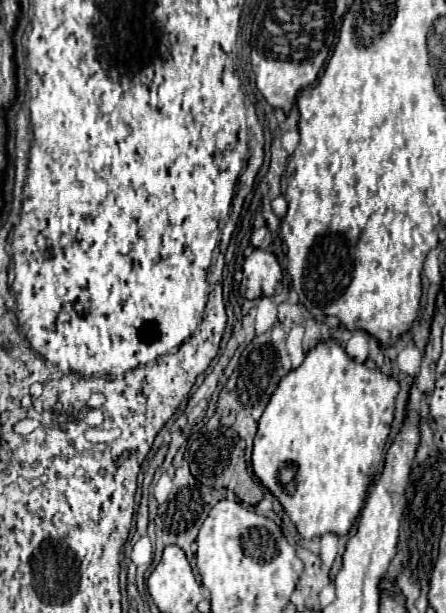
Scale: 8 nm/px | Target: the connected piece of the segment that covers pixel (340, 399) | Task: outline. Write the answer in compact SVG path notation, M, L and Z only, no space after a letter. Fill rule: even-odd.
M337 340L317 344L297 370L291 370L271 396L255 436L253 472L281 502L301 538L311 540L327 532L347 536L357 522L369 486L381 472L385 442L391 430L399 382L351 360Z

